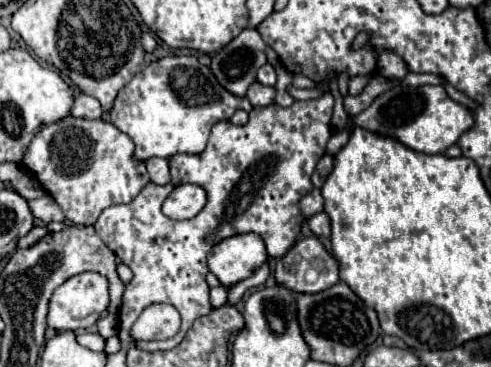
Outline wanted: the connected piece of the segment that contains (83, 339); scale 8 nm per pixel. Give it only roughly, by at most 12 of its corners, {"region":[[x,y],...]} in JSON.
{"region":[[78,333],[78,343],[102,351],[104,339],[98,333]]}

